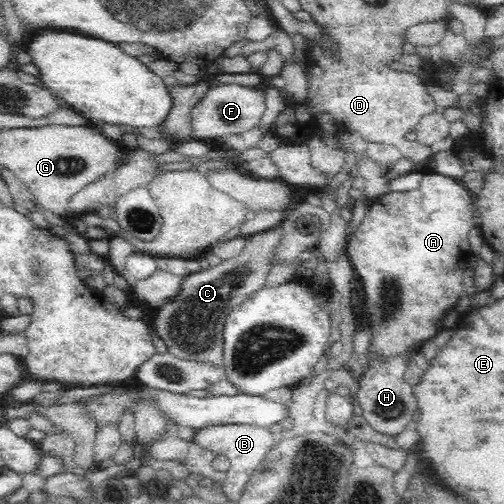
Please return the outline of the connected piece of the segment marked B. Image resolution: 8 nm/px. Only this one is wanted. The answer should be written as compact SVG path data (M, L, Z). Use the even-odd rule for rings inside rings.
M228 422L228 424L210 424L197 430L198 443L211 449L215 454L226 456L231 462L230 468L226 471L222 488L230 501L237 501L242 494L244 484L246 484L251 472L262 462L262 459L272 450L278 440L270 432L268 426L250 424L248 422Z

